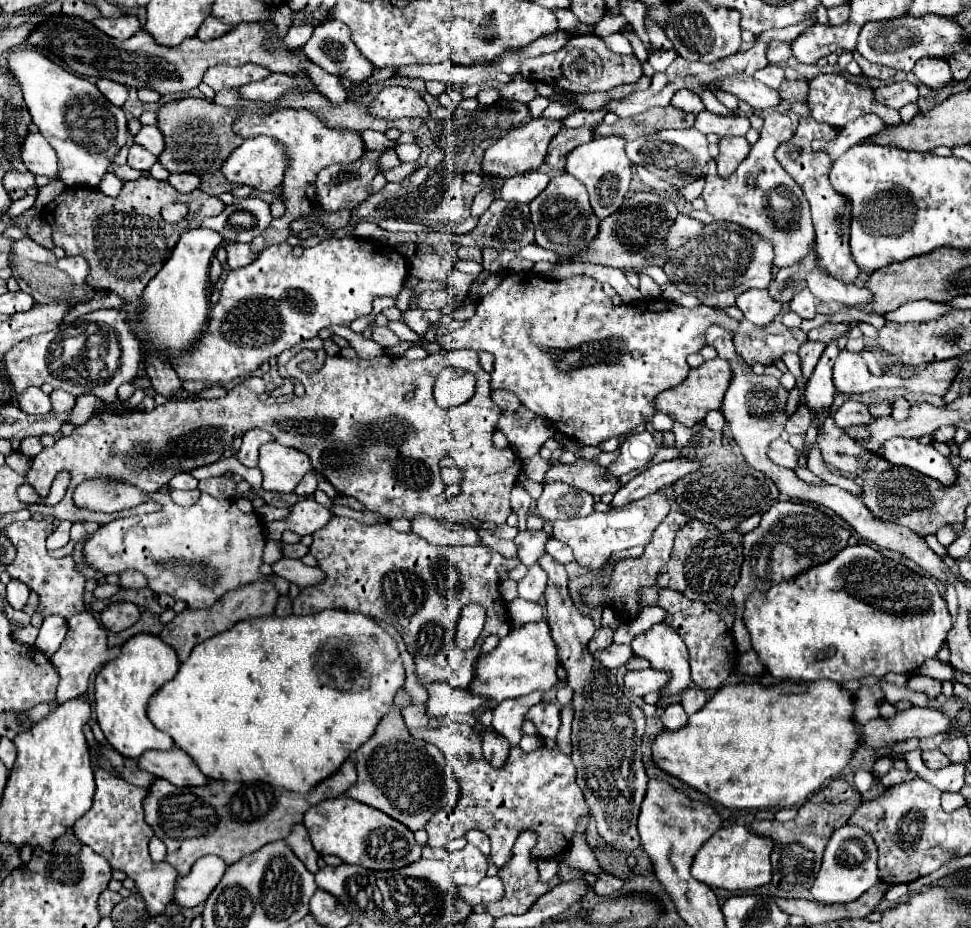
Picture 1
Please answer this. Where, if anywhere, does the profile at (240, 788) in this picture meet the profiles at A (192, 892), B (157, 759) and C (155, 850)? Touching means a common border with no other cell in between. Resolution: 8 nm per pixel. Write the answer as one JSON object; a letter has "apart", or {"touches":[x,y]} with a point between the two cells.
{"A":{"touches":[206,855]},"B":{"touches":[181,786]},"C":{"touches":[162,843]}}

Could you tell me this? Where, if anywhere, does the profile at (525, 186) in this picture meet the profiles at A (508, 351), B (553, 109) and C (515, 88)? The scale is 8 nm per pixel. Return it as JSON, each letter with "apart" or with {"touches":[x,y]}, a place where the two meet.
{"A":"apart","B":"apart","C":"apart"}

